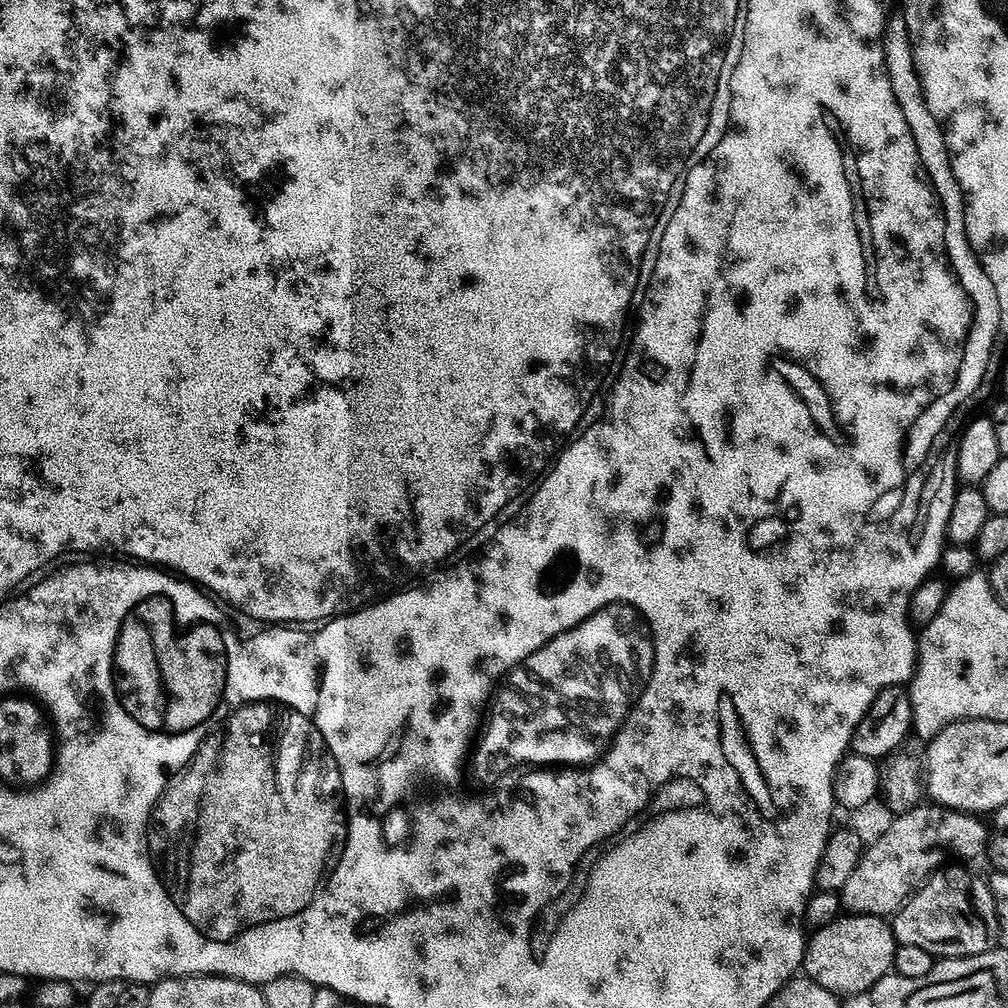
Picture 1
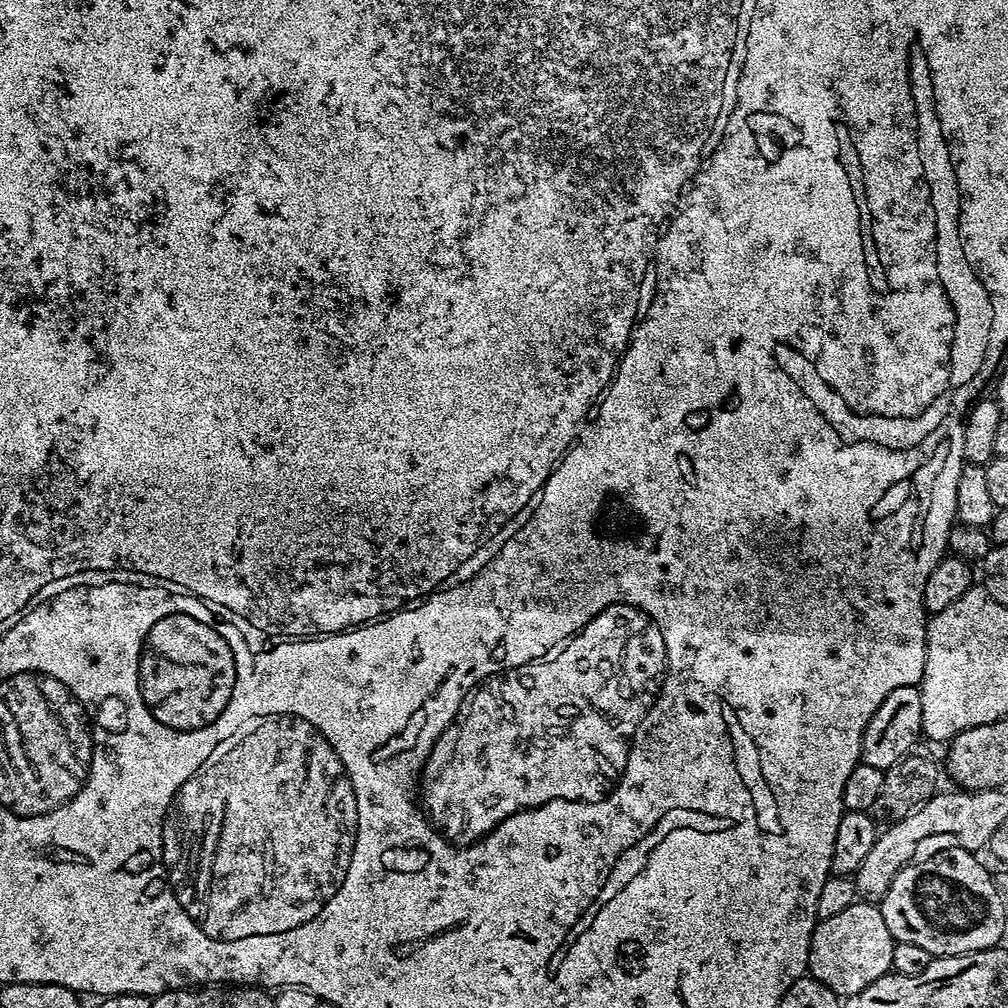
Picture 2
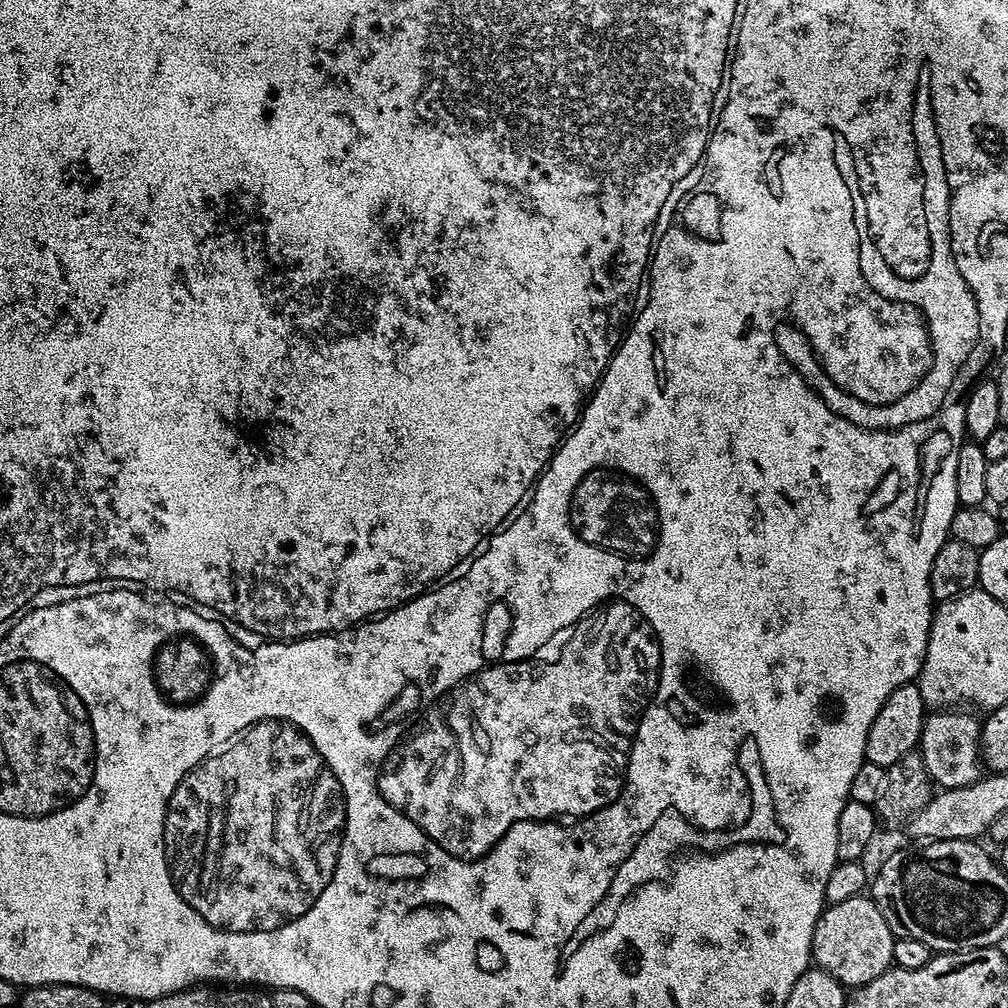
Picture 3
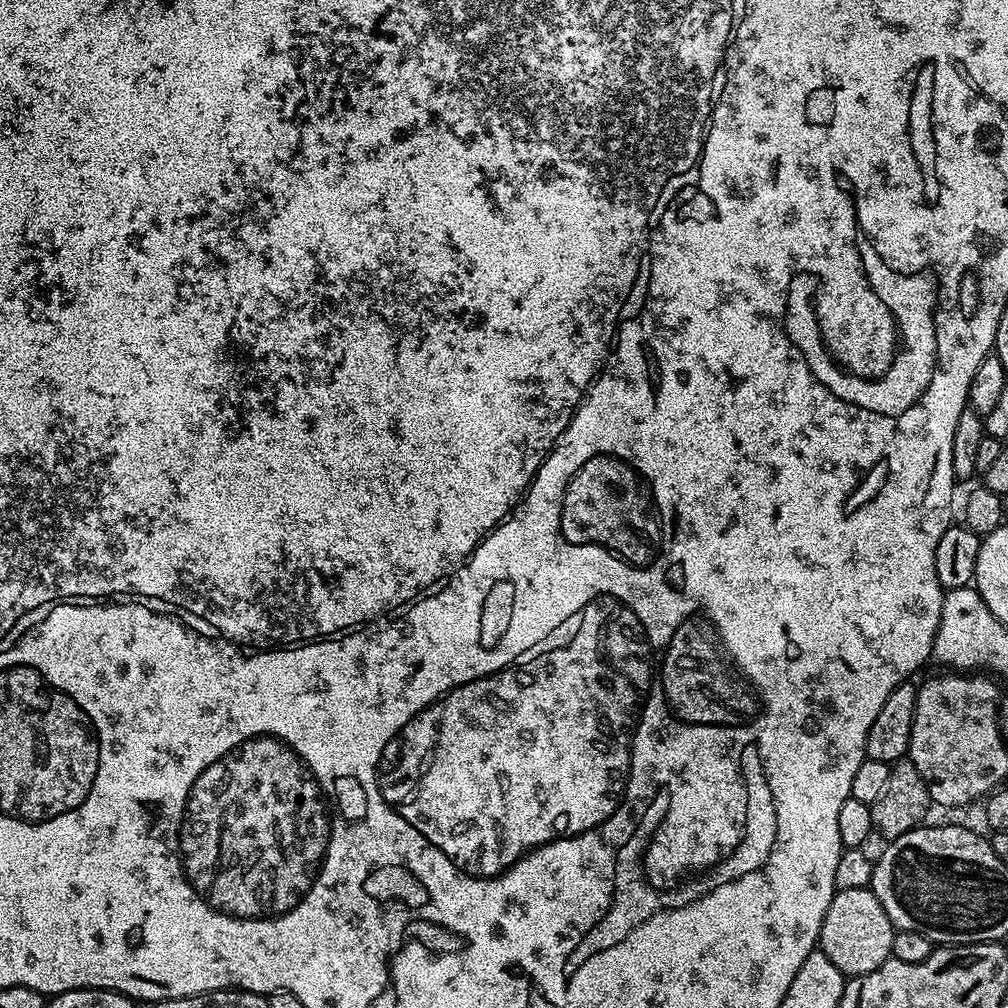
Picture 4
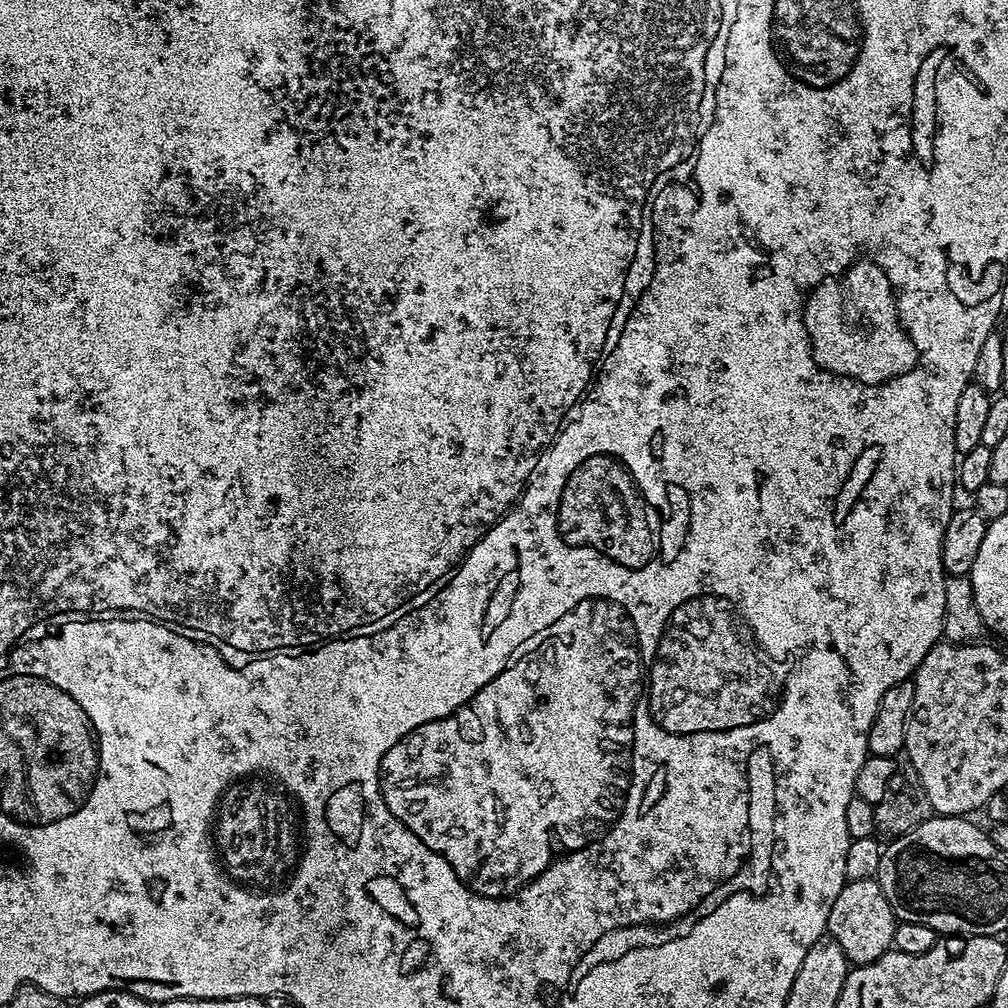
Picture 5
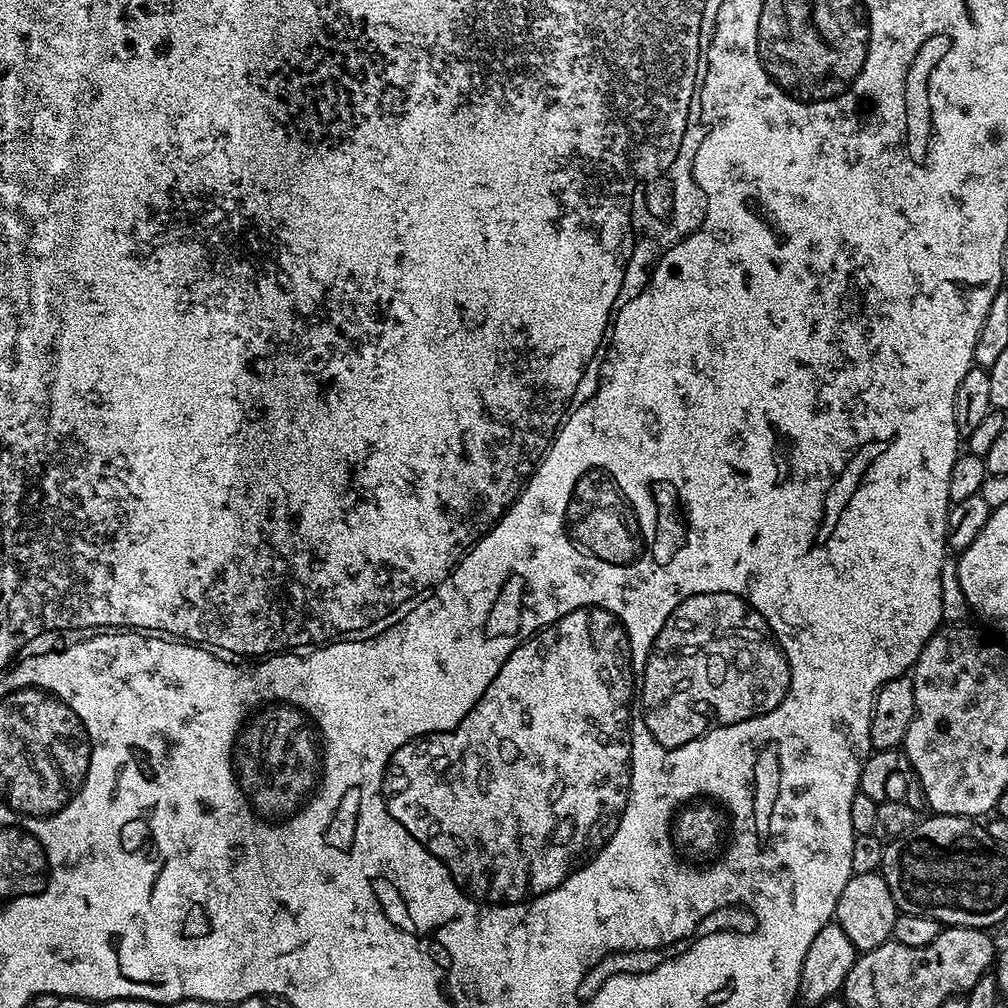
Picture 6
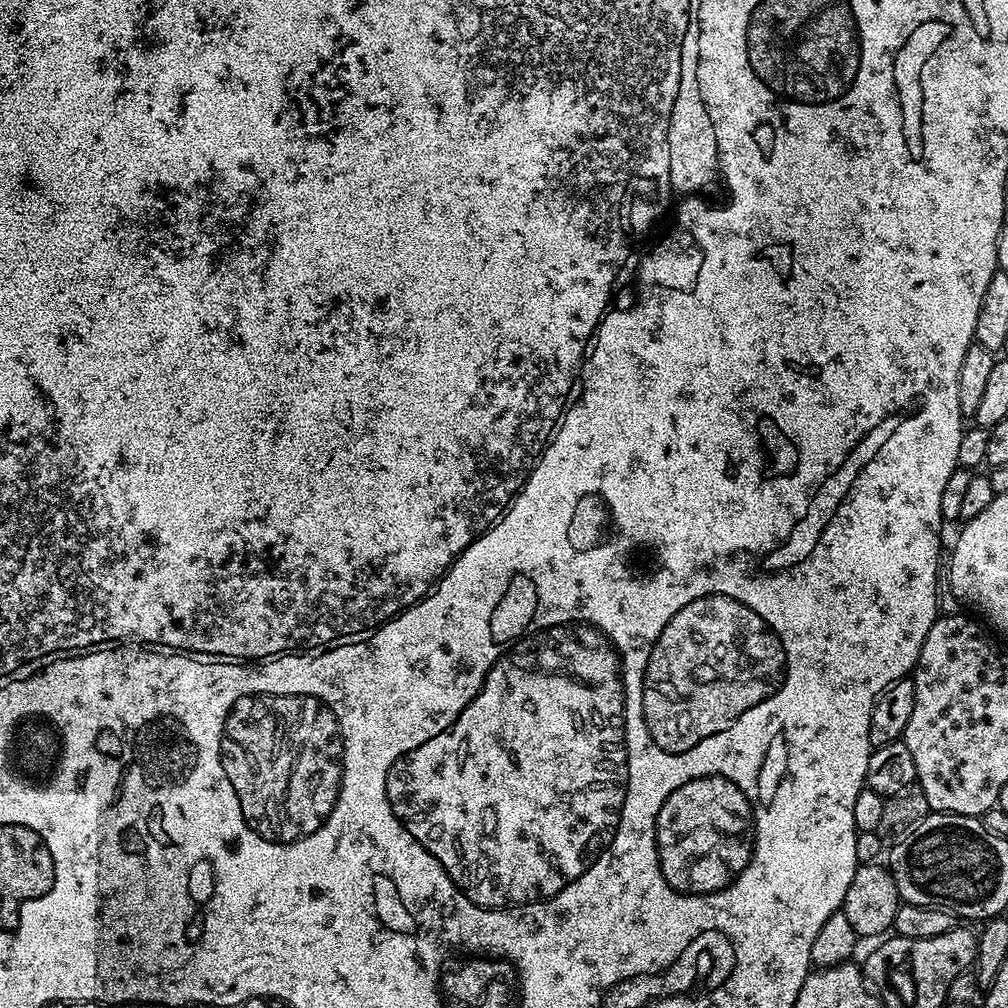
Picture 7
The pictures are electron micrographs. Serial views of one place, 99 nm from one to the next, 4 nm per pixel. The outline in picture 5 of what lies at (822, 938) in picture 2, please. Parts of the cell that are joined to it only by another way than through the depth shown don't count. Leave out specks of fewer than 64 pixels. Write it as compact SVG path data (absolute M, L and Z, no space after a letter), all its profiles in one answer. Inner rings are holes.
M876 879L849 880L838 898L834 898L834 906L830 906L826 932L842 946L842 954L846 954L849 965L859 966L874 962L890 951L897 923L890 902L886 902L886 894L882 894L882 886Z

